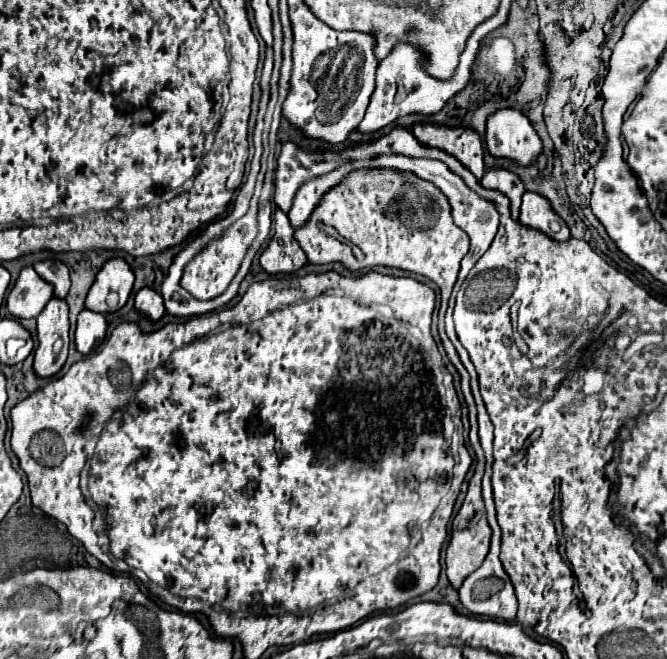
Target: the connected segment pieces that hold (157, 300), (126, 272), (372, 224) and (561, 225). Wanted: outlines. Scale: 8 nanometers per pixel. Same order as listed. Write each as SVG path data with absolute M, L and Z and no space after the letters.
M145 286L137 292L135 296L135 308L143 314L147 314L151 320L159 320L165 312L165 306L163 306L163 298L159 292L155 292L153 288Z
M111 258L99 270L99 274L87 294L85 308L93 310L93 312L109 312L109 306L105 302L109 292L119 294L119 308L121 308L127 302L131 288L133 288L131 266L123 258Z
M361 168L349 172L337 186L323 194L309 220L295 228L295 240L307 254L307 260L313 264L343 262L351 270L383 264L427 276L439 286L443 300L449 300L457 280L459 262L469 252L469 236L459 226L455 226L447 196L429 180L395 168Z
M537 192L523 194L519 220L523 224L529 224L529 226L545 232L553 240L567 240L571 236L565 220L561 220L561 216L553 210L551 202Z

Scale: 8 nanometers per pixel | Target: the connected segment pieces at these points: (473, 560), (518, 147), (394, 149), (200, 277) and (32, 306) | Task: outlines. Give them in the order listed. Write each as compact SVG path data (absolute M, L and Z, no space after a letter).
M459 370L459 376L461 376L461 390L463 390L463 396L469 404L469 422L471 422L471 434L469 434L469 440L471 440L471 446L475 448L475 456L477 456L477 470L475 470L475 476L471 478L469 482L469 490L467 490L467 498L459 510L459 514L453 518L453 536L451 536L451 542L447 546L447 578L449 582L459 588L463 584L463 580L475 572L487 552L489 552L489 540L491 540L491 526L487 522L487 512L485 512L485 504L483 504L483 496L481 496L481 478L483 478L483 472L485 472L485 456L483 456L483 448L479 444L479 426L477 426L477 408L475 408L475 402L473 402L473 394L471 394L471 388L469 388L469 374L467 370Z
M501 108L487 118L485 146L491 156L513 158L521 166L533 164L541 152L541 140L521 110Z
M397 126L393 128L387 136L381 136L379 140L373 140L377 146L373 146L371 150L371 156L377 156L377 154L405 154L405 156L425 156L425 158L437 158L437 160L443 160L447 162L447 166L459 174L463 180L465 180L465 174L467 174L467 166L463 166L455 156L447 154L445 150L441 148L431 148L431 146L425 146L421 144L413 132L407 128L407 126Z
M261 180L257 182L257 190L255 190L255 194L251 198L247 214L241 216L239 220L235 220L221 236L213 238L185 266L183 278L181 278L181 286L185 290L189 290L195 298L199 298L199 300L211 300L211 298L219 296L229 286L229 280L233 280L233 276L237 274L237 268L239 268L239 264L241 264L241 260L245 256L245 248L249 248L249 244L253 242L253 236L257 236L257 198L259 198L259 188L261 188Z
M25 266L7 296L7 308L15 318L37 318L53 296L53 286L45 284L33 266Z

